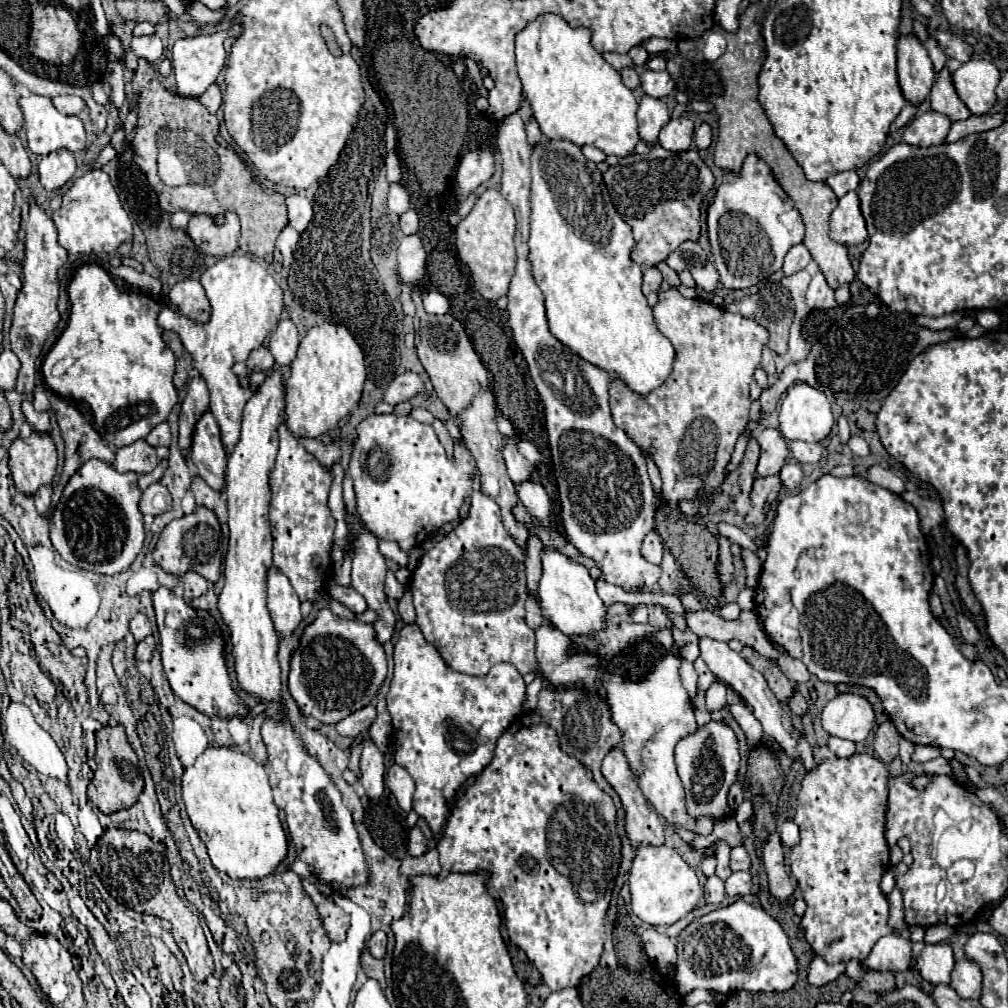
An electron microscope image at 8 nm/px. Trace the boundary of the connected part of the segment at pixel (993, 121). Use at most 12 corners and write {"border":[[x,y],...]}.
{"border":[[1003,112],[953,122],[945,142],[997,128]]}

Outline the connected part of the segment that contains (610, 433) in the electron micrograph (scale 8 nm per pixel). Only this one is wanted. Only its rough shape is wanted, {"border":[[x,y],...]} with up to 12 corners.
{"border":[[497,120],[517,218],[509,326],[545,404],[565,536],[629,592],[655,494],[611,374],[549,332],[527,260],[531,146]]}

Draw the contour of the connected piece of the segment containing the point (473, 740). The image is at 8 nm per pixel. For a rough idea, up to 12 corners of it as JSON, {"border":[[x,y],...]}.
{"border":[[415,624],[387,694],[435,836],[521,714],[513,664],[451,670]]}

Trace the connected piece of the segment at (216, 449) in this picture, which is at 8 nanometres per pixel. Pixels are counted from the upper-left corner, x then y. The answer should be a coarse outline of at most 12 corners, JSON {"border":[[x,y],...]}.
{"border":[[209,410],[195,424],[191,460],[213,490],[225,484],[227,454]]}

